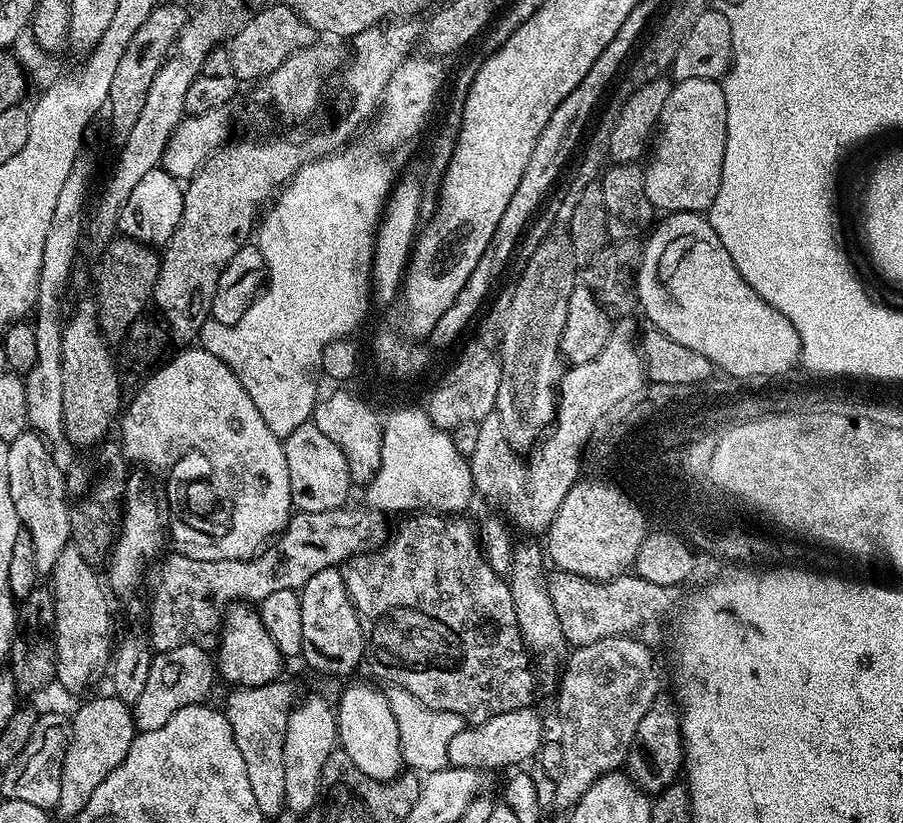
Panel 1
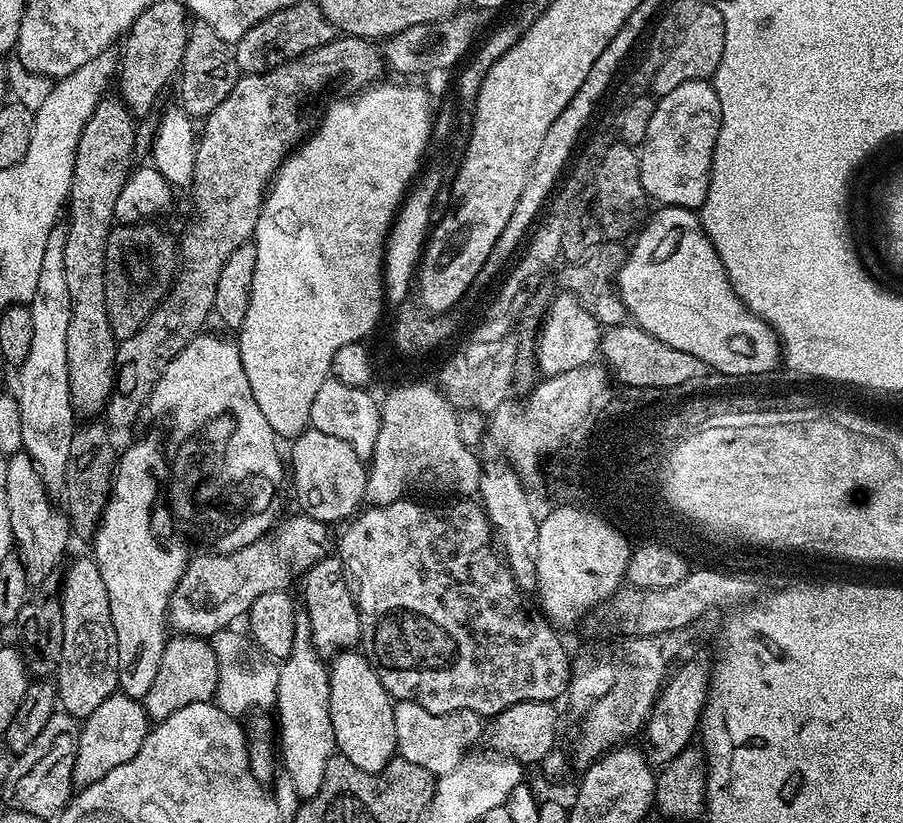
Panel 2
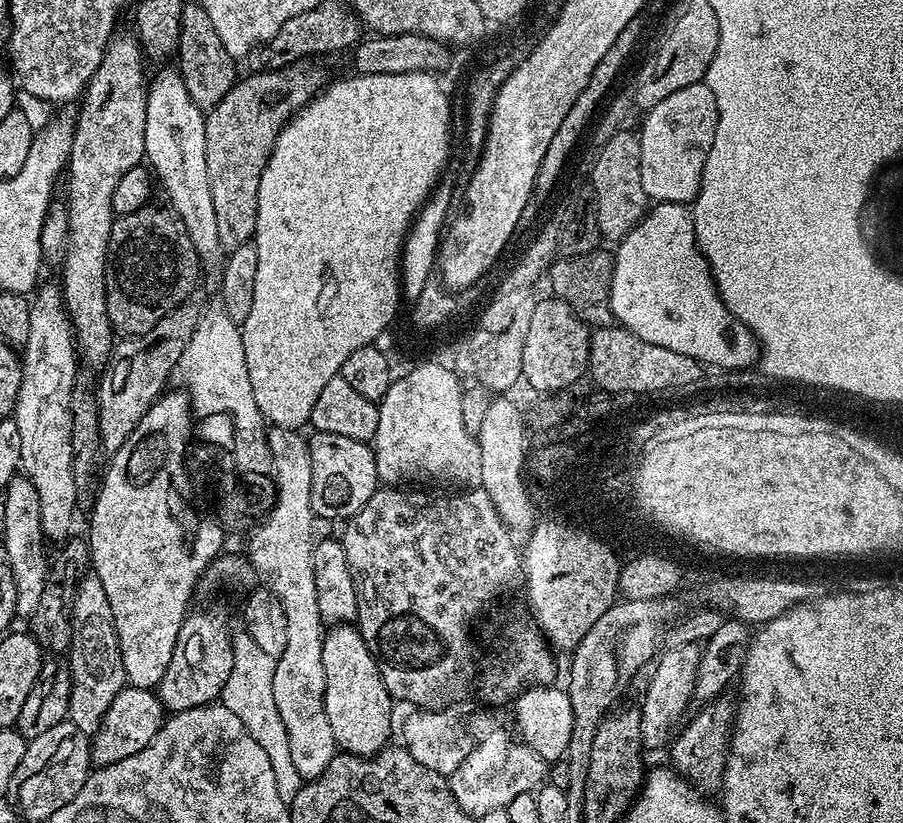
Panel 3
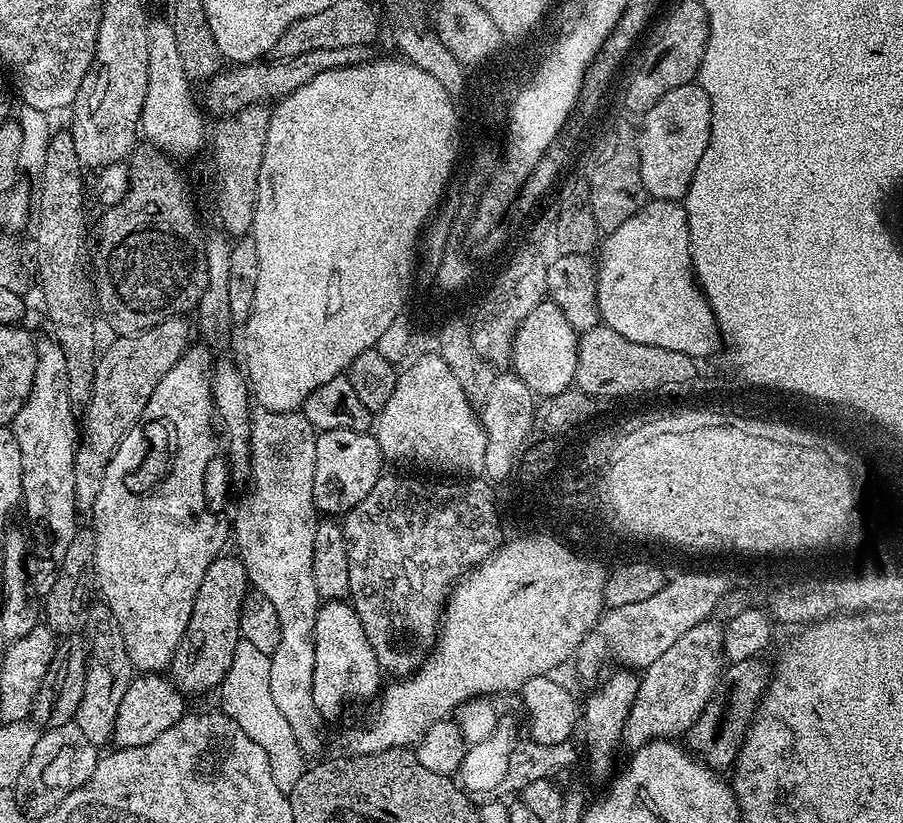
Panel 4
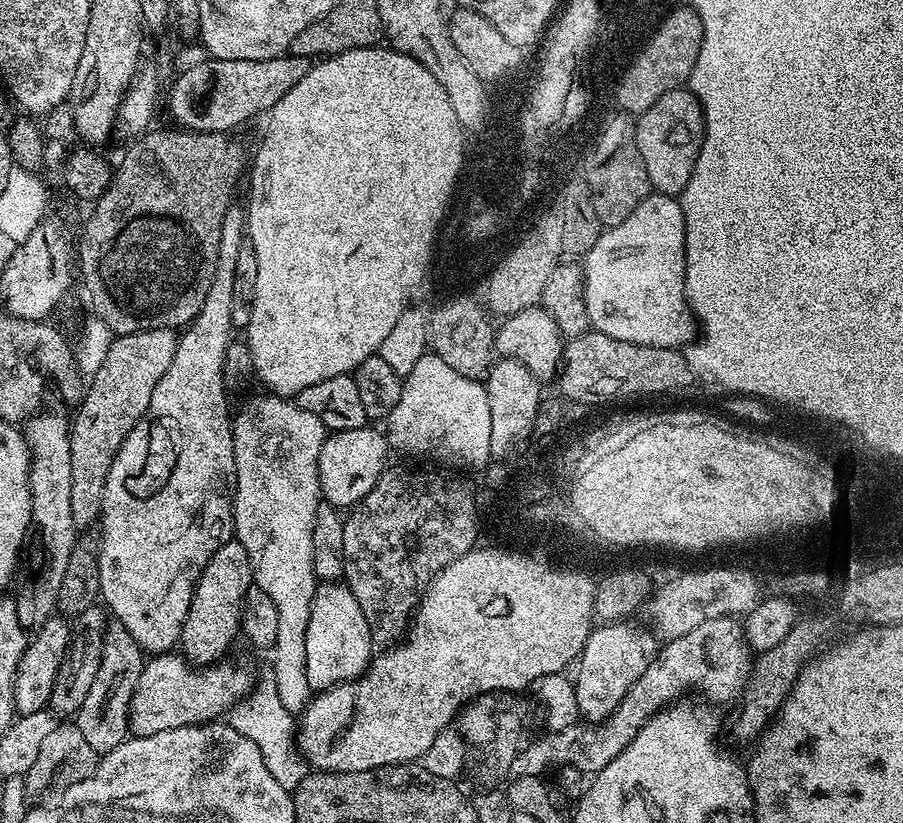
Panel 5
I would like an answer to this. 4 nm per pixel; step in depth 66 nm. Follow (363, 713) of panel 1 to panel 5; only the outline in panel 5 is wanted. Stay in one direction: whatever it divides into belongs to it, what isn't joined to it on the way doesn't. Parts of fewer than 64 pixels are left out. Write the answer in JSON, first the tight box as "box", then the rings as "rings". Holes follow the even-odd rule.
{"box":[306,583,373,690],"rings":[[[317,583],[310,618],[306,622],[306,682],[310,682],[314,690],[323,690],[346,680],[356,680],[367,672],[373,655],[372,631],[366,622],[366,614],[362,614],[362,606],[358,606],[358,598],[354,598],[347,583]]]}

